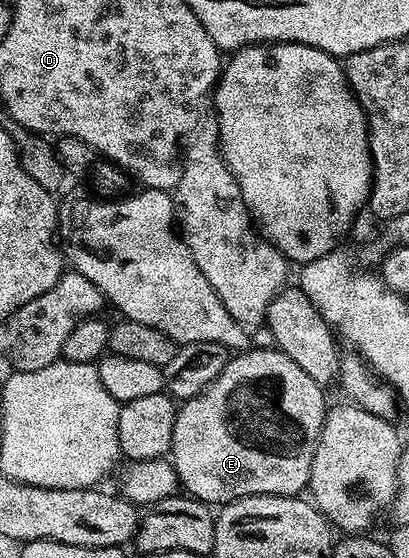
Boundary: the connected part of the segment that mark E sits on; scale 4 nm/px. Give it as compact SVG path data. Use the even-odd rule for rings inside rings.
M248 349L243 353L235 354L224 365L220 377L212 381L200 394L191 399L185 400L178 407L178 416L172 429L172 445L170 446L169 460L174 465L174 471L178 474L178 482L181 490L187 496L200 500L207 505L225 505L253 495L293 495L301 496L309 488L310 474L312 473L312 457L316 457L316 441L320 441L320 429L326 420L328 402L322 396L323 384L312 381L292 357L288 357L284 352L277 349Z

